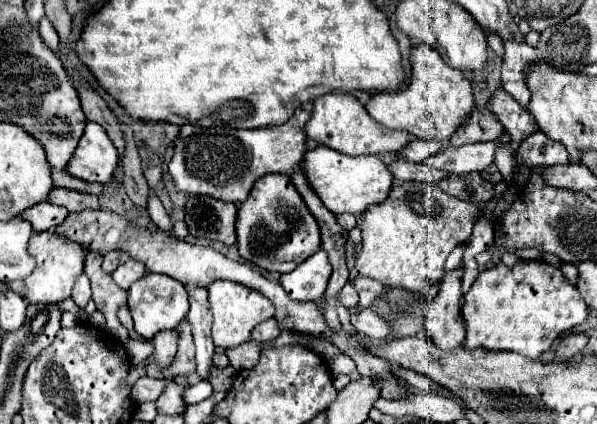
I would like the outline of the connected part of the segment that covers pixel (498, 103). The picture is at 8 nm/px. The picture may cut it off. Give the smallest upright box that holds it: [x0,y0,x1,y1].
[489,88,537,155]

